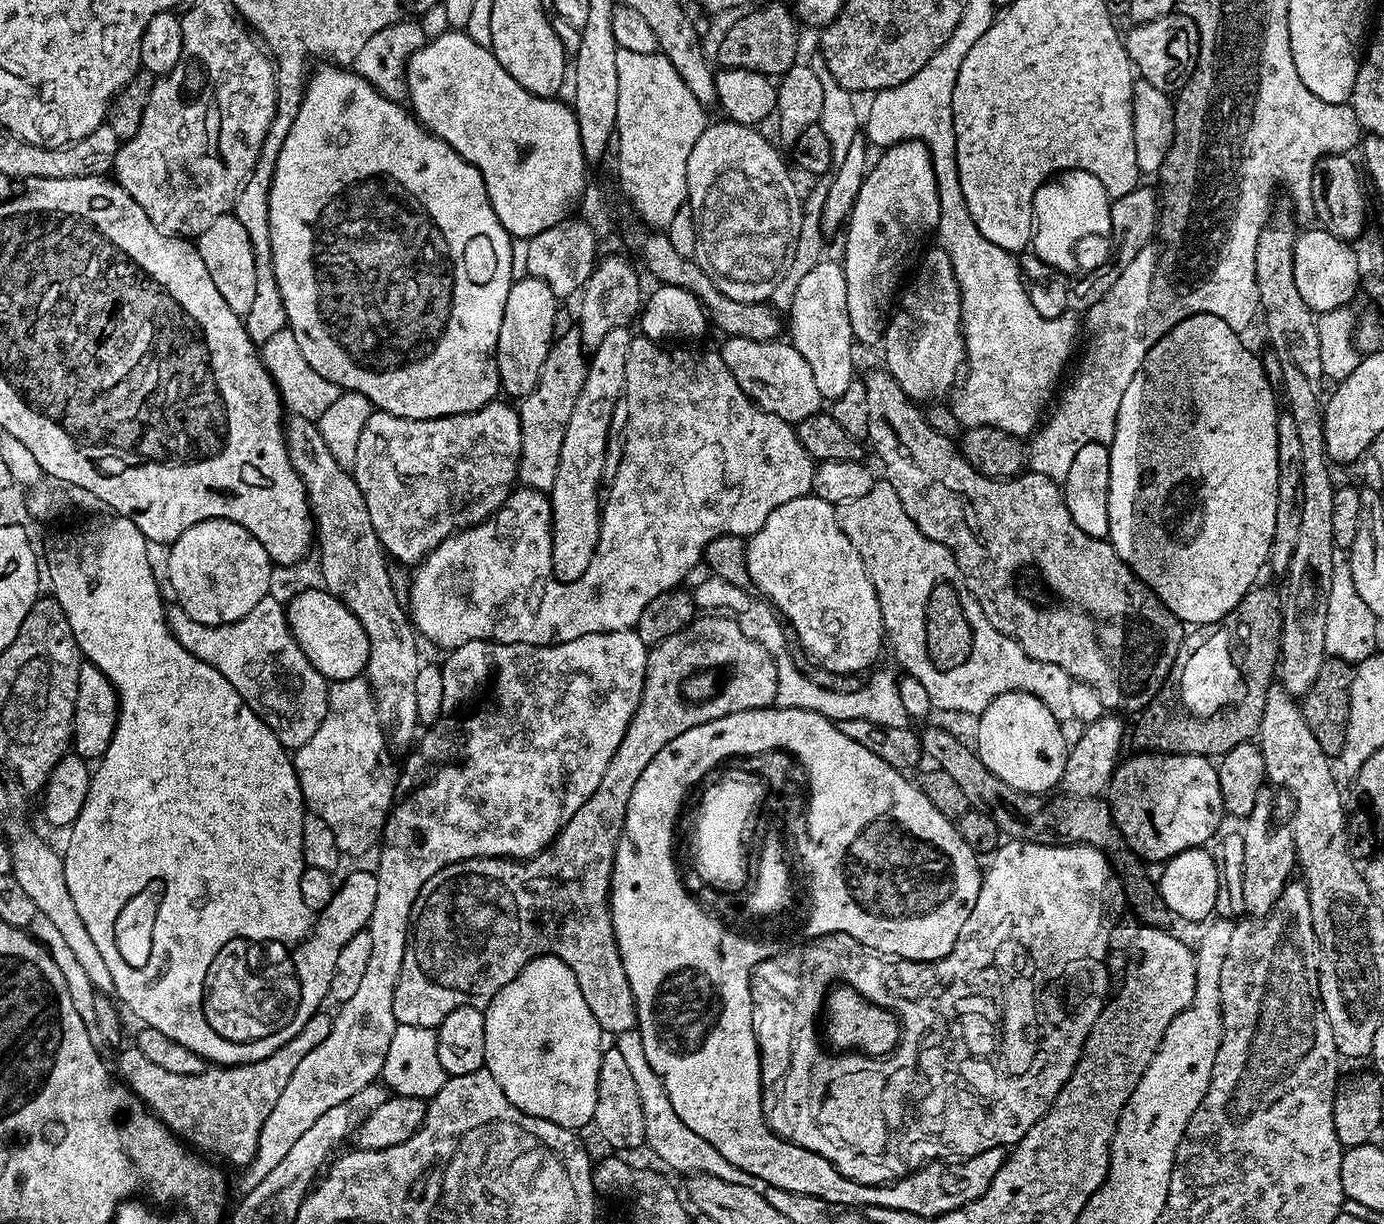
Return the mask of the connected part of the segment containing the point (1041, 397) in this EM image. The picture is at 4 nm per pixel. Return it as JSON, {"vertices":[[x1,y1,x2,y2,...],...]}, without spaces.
{"vertices":[[921,136,919,140,931,150,932,164,935,166,939,192,937,233,956,234,956,240,943,241,942,246,954,268,960,301,964,304,978,304,978,370,974,370,974,366,966,366,966,389,970,394,970,427,992,426,1019,438,1031,437,1057,391,1056,379,1072,352,1076,328,1078,332,1077,321,1075,324,1068,314,1044,317,1036,309,1029,289,1024,289,1024,280,1020,277,1019,266,1016,265,1017,257,1002,250,1002,246,994,246,994,242,990,242,990,238,986,238,986,234,978,230,962,193,961,179,958,178,956,136]]}

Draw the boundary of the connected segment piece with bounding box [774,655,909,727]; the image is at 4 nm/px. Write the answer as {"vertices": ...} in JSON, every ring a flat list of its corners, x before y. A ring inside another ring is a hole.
{"vertices":[[777,655,774,661,778,670,778,690,775,702,777,708,810,710,822,714,833,722,844,719,866,719,867,722,881,724,884,727,902,727,909,723,908,712,904,709,904,700,900,697,900,688,890,672,873,671,867,677,869,680,861,683,856,692,838,694,834,690,822,690,822,686,814,686,814,682,806,678,806,674,797,666,791,655,789,657]]}

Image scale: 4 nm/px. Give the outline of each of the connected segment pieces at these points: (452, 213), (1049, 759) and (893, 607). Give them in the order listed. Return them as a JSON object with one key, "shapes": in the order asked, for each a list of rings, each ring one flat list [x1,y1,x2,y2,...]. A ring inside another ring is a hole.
{"shapes":[[[344,66,324,67,328,68,320,68,317,72,315,69,308,77,304,90,304,101,300,103,300,109,298,110,298,118,294,118,294,126,290,126,290,134,286,134,286,142,282,142,282,154,278,154,278,166,274,170,274,182,270,190,270,246,274,250,274,262,271,266,277,276,278,290,281,291,282,302,285,303,287,327,294,332,295,341,298,342,303,357,322,378,336,383,343,391,362,394,372,403,373,409,389,412,402,418,414,418,415,420,429,420,430,418,442,418,443,416,453,416,463,412,476,412,482,406,486,406,497,399,498,393,501,391,500,375,496,365,496,347,498,346,498,330,502,326,502,310,506,310,506,298,510,294,510,286,513,281,513,237,508,235,508,231,502,226,502,222,498,222,498,214,494,214,494,210,490,206,490,198,486,194,482,174,474,165,460,157,442,138,438,138,434,133,429,132,403,103,400,105,400,102,395,99,384,96,372,84,367,75,359,76,356,72,348,72,352,70]],[[1006,692,990,703,980,714,979,743,974,748,986,768,1012,789,1039,795,1045,795,1059,785,1070,749,1062,736,1061,722,1038,697,1028,692]],[[880,480,876,486,863,491,860,498,840,504,837,516,843,532,858,550,878,594,889,649,892,648,892,654,903,671,912,668,910,646,924,650,930,644,925,614,932,590,944,582,951,586,963,583,957,560,948,547,927,539,918,530,886,480]]]}

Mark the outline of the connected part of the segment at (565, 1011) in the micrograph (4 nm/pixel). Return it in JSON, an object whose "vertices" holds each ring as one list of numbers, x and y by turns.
{"vertices":[[556,956,535,957,517,974,483,1009,485,1020,485,1058,483,1067,494,1074,502,1094,510,1098,518,1110,546,1122,554,1122,563,1128,581,1130,589,1127,594,1118,594,1106,598,1102,598,1072,606,1047,586,998,582,998,582,986,574,978,574,970]]}

